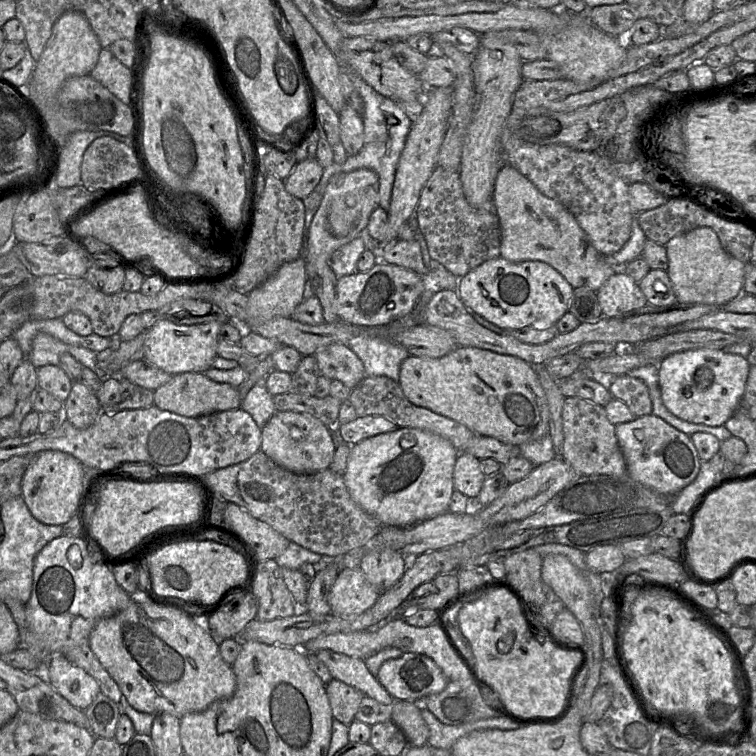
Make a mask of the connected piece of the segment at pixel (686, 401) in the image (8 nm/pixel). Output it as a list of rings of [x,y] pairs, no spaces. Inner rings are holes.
[[[693,349],[673,353],[658,362],[659,388],[665,407],[694,424],[722,426],[742,399],[750,364],[747,358],[721,349]]]

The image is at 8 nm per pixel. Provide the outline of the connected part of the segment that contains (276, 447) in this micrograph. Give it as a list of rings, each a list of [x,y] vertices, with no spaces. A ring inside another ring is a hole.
[[[275,411],[261,431],[260,450],[275,464],[295,474],[313,474],[329,468],[335,453],[335,435],[319,419],[300,412]]]

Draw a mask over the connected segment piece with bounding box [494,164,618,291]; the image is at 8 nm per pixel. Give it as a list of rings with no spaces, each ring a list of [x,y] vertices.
[[[501,167],[494,186],[494,203],[501,228],[501,257],[511,262],[541,261],[556,269],[575,289],[588,287],[594,291],[618,269],[610,257],[600,254],[589,242],[575,217],[558,201],[542,194],[537,187],[514,167]]]

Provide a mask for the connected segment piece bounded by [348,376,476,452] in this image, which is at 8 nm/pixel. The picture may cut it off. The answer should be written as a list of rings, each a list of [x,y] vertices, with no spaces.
[[[366,376],[352,389],[348,400],[353,405],[357,417],[382,416],[395,423],[398,428],[415,428],[439,435],[450,441],[459,452],[464,452],[467,443],[476,435],[455,420],[412,404],[404,395],[400,384],[386,376]]]

